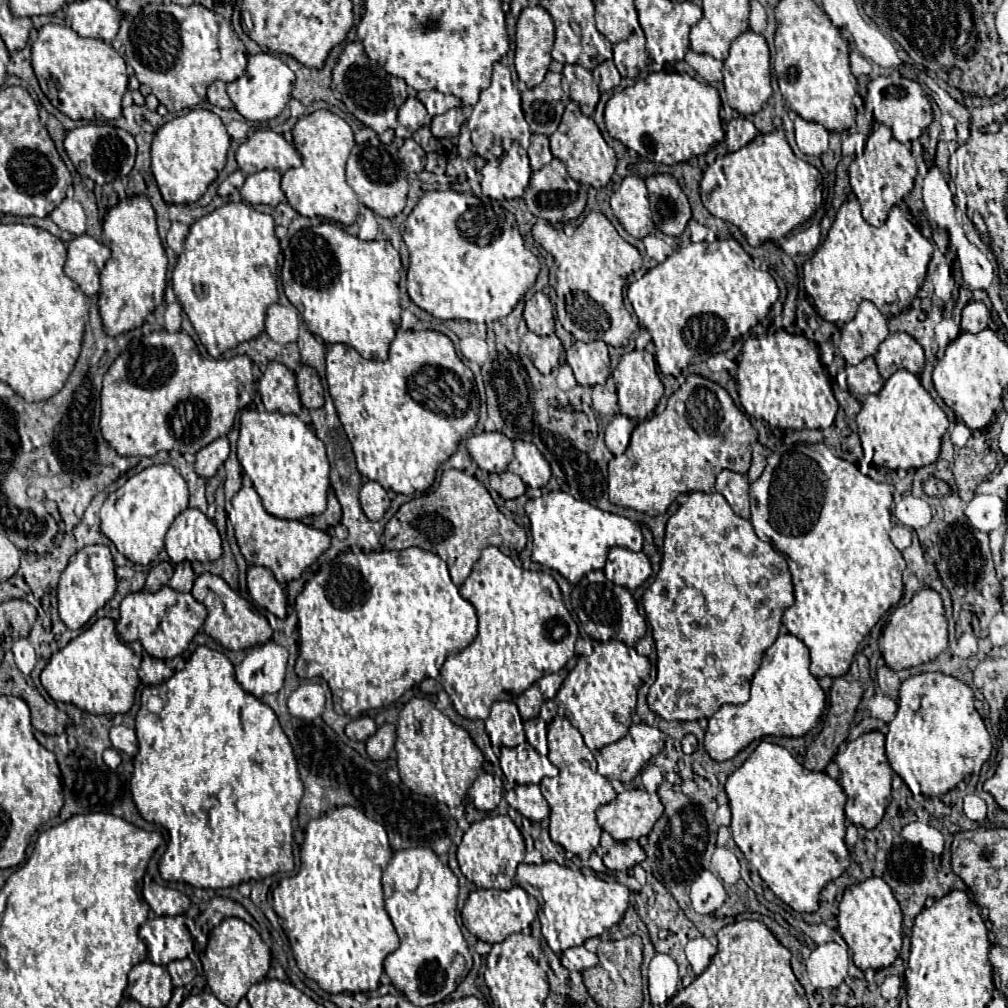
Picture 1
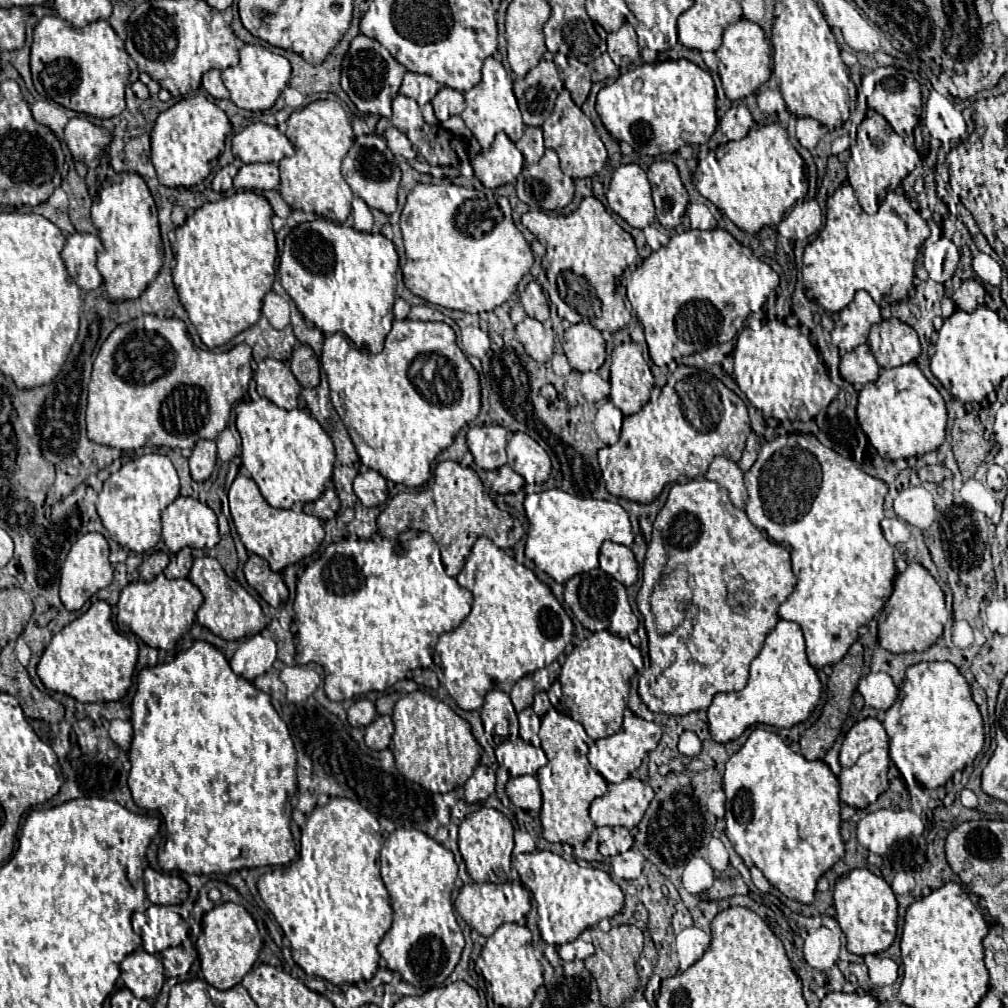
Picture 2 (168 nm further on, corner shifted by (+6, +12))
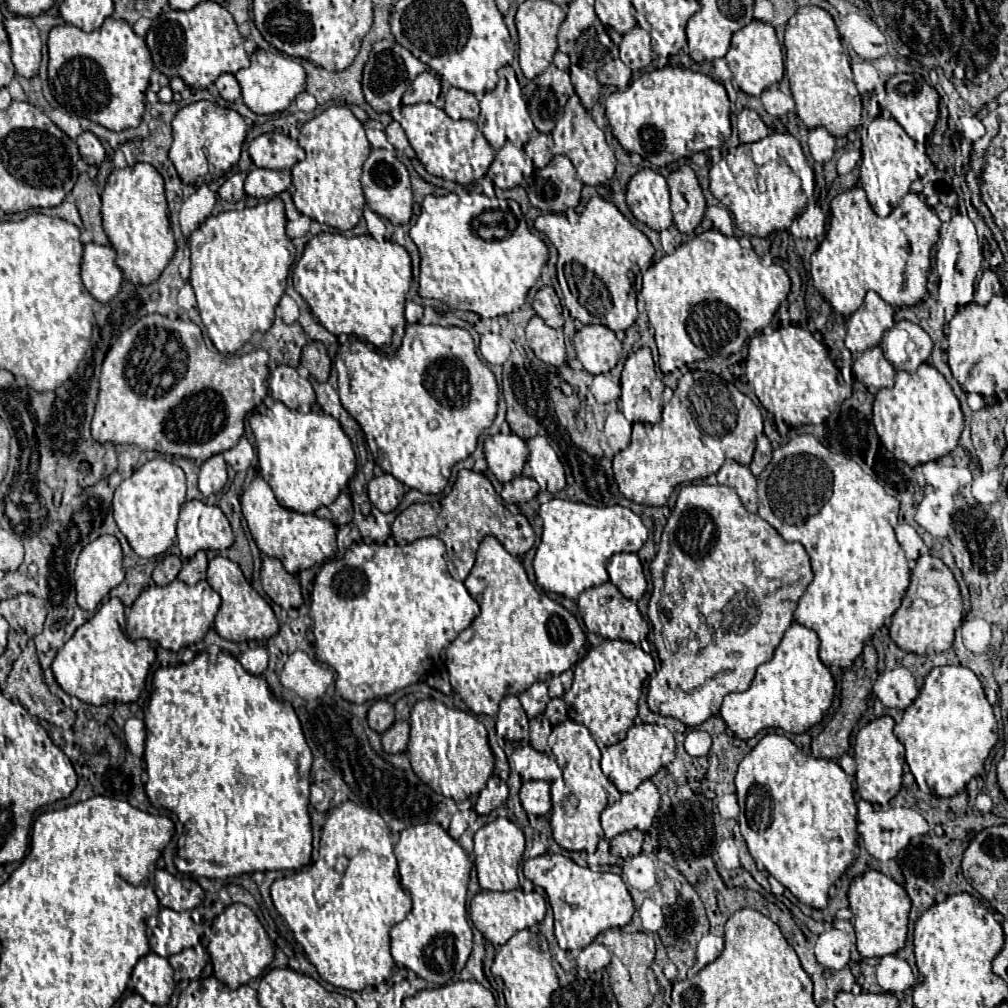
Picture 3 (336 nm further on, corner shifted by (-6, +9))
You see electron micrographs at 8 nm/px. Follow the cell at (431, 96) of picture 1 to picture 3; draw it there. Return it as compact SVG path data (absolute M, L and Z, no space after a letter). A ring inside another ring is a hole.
M423 72L409 86L409 90L405 92L401 102L403 104L419 104L419 102L435 104L439 94L441 94L441 80L431 72Z

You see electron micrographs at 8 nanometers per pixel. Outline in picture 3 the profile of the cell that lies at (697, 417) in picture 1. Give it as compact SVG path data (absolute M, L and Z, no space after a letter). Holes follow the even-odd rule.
M687 372L679 380L673 398L665 404L663 420L659 424L645 424L645 422L633 424L631 444L613 458L615 482L621 494L631 502L645 506L663 506L667 504L677 484L705 480L709 474L715 474L727 458L749 466L755 452L755 436L759 430L757 424L761 426L761 422L763 418L759 408L753 404L749 396L741 394L733 384L725 382L713 372Z

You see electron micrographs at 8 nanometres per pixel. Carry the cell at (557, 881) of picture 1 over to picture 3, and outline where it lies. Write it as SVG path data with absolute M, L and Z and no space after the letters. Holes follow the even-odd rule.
M541 854L523 862L523 874L535 886L547 892L549 904L555 914L555 938L559 948L577 954L581 948L593 942L593 938L609 928L621 928L629 924L635 908L633 898L621 880L613 872L593 872L575 864L561 854Z

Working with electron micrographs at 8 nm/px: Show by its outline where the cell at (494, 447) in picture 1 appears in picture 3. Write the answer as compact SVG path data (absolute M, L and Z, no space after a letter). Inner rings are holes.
M495 434L485 438L485 460L499 482L509 482L521 476L527 456L525 440L517 434Z

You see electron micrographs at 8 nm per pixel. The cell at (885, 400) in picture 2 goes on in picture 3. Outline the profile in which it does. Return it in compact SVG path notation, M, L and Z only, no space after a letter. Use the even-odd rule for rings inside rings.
M921 364L917 372L897 372L895 386L877 392L872 422L881 444L901 462L919 466L949 454L961 436L963 414L951 386L931 364Z

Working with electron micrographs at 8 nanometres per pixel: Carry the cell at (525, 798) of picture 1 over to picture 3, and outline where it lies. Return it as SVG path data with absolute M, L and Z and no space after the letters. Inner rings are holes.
M545 780L523 782L519 798L527 814L545 816L551 810L551 792L549 792L549 782Z

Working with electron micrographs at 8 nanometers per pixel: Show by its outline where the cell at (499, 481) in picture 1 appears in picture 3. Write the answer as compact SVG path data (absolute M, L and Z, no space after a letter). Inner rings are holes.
M519 476L519 478L515 478L515 480L503 484L501 498L503 498L505 502L519 504L519 502L529 502L531 498L535 498L537 492L539 492L539 484L537 484L533 478Z

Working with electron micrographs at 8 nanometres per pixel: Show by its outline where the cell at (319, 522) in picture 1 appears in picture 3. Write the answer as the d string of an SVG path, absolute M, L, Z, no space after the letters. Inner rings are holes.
M340 493L328 508L332 513L332 521L337 526L344 526L352 520L353 506L347 494Z

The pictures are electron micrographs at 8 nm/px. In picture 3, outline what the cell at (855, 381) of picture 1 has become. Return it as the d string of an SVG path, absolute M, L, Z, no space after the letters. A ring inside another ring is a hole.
M869 348L865 350L855 362L853 362L853 374L855 378L865 384L867 388L893 388L895 370L885 360L881 348Z

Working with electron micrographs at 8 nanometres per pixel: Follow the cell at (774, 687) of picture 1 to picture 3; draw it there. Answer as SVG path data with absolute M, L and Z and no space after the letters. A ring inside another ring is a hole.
M793 622L773 658L757 668L751 688L747 692L725 696L721 718L725 720L727 728L739 740L749 740L763 728L783 728L787 732L801 734L817 724L831 706L835 694L835 680L829 668L819 660L817 650L817 634L811 628Z

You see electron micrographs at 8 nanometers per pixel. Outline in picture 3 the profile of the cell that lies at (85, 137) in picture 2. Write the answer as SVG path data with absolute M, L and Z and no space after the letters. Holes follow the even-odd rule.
M85 130L85 132L77 138L77 146L79 146L79 154L83 156L83 160L85 160L87 164L91 164L91 166L101 166L101 162L103 162L103 158L105 158L105 148L103 148L103 144L99 142L99 138L97 138L93 132Z

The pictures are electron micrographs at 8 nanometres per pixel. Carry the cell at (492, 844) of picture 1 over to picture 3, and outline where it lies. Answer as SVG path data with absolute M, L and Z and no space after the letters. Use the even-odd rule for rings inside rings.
M495 818L493 822L477 830L473 840L475 840L475 868L477 868L481 888L497 890L497 892L515 890L519 886L517 868L525 850L523 832L509 818Z

